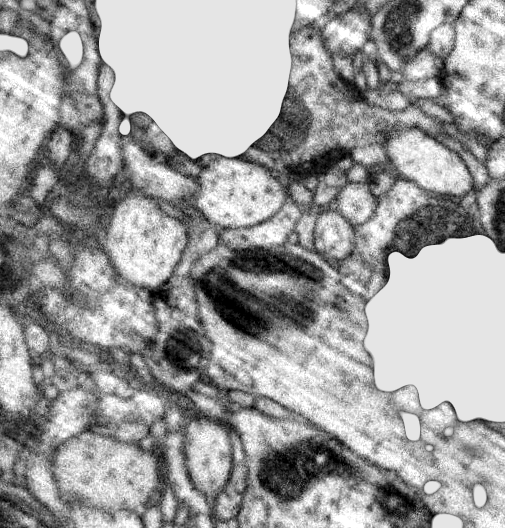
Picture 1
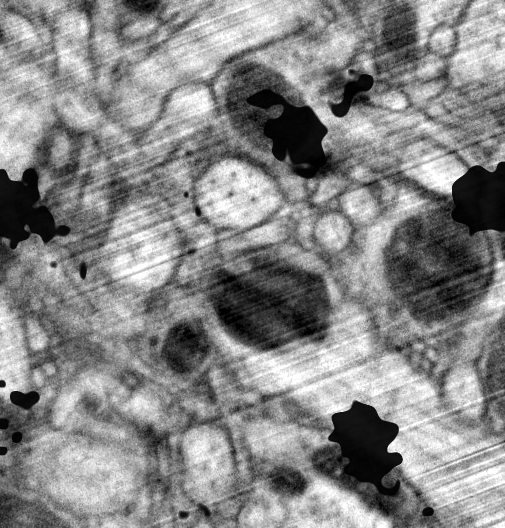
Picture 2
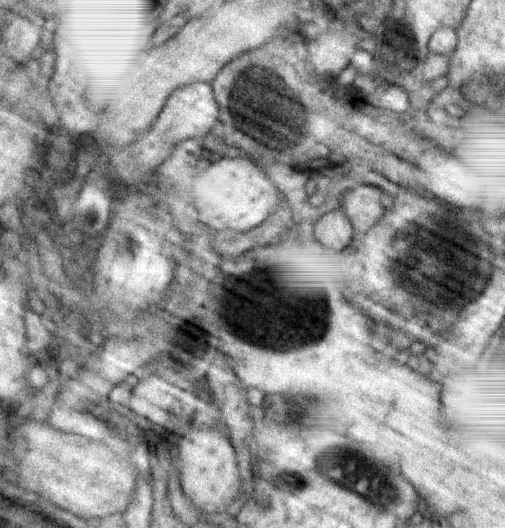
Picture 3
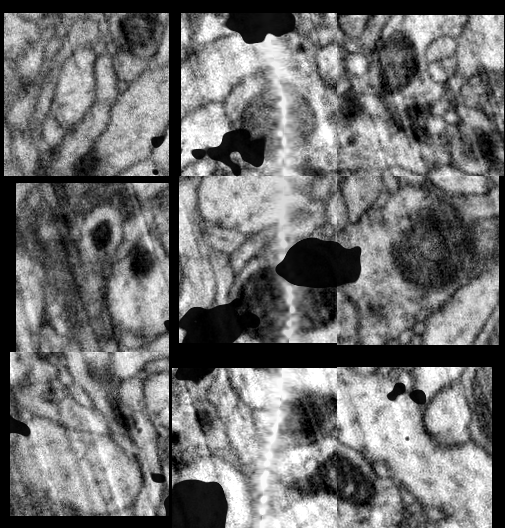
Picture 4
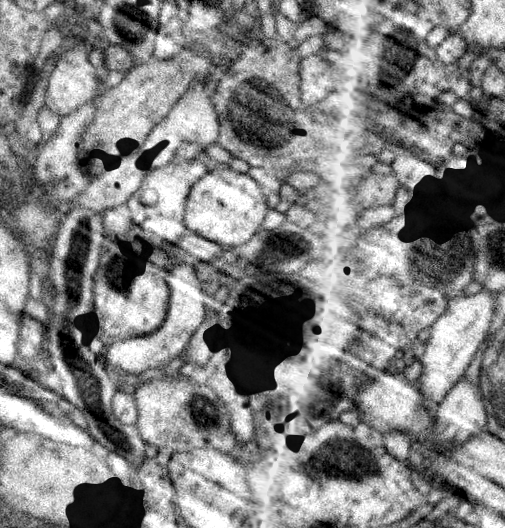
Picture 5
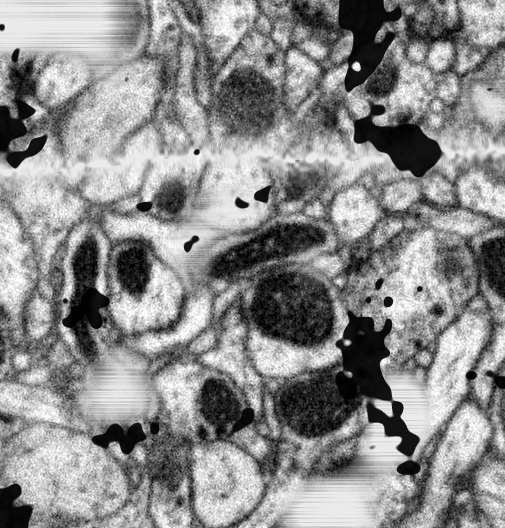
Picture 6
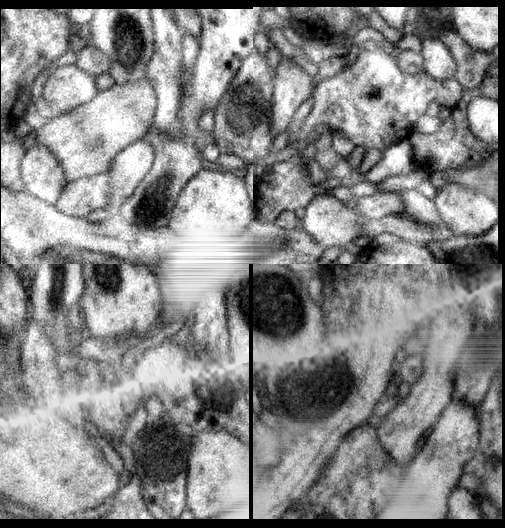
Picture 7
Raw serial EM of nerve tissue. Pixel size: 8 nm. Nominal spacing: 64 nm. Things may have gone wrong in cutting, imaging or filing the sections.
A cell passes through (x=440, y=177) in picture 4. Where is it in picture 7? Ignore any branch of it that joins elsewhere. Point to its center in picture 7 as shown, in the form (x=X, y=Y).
(x=467, y=211)

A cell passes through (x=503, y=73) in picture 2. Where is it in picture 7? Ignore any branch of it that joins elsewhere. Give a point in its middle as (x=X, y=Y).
(x=481, y=15)

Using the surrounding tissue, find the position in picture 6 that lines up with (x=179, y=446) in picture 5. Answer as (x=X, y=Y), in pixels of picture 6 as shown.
(x=192, y=435)

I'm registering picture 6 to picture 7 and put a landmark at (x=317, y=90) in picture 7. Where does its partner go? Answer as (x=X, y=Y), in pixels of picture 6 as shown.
(x=322, y=82)

